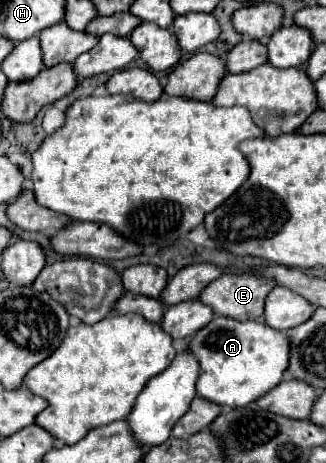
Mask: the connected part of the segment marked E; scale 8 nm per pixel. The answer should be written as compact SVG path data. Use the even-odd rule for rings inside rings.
M256 272L224 274L206 286L200 302L214 308L220 316L236 320L264 320L264 298L276 288L272 278L258 278Z

